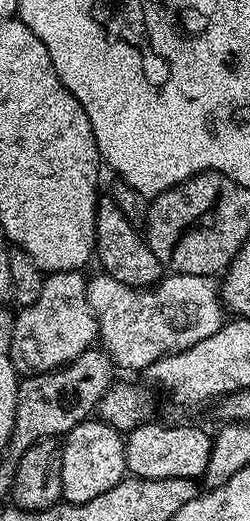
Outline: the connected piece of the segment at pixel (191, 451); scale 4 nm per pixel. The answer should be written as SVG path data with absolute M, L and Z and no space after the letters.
M145 421L127 432L124 444L127 474L137 479L186 477L199 480L210 465L213 436L200 427L166 427L152 422Z

